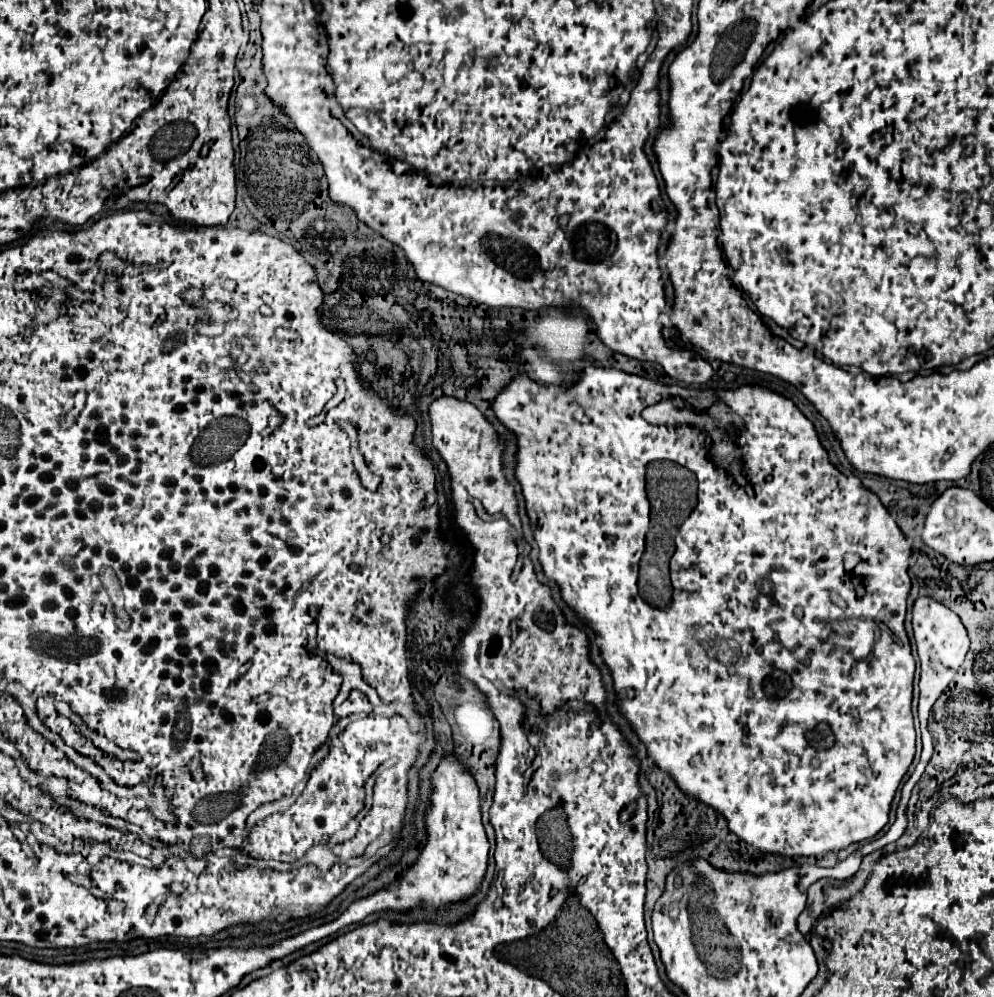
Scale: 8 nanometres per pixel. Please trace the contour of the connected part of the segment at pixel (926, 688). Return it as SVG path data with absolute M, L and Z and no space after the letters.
M918 598L912 608L912 626L914 626L914 636L916 636L916 646L918 646L918 658L920 658L920 702L918 702L918 718L920 718L920 730L922 730L922 756L920 762L914 770L912 776L920 778L924 774L924 768L928 760L932 758L932 736L928 732L928 716L938 700L938 696L948 688L952 678L956 676L958 668L964 664L964 658L970 648L970 638L968 632L962 624L962 620L946 608L942 602L934 598Z

